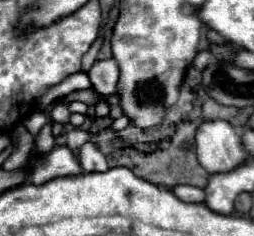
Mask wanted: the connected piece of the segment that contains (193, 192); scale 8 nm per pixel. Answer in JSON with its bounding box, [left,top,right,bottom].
[173,185,205,203]

